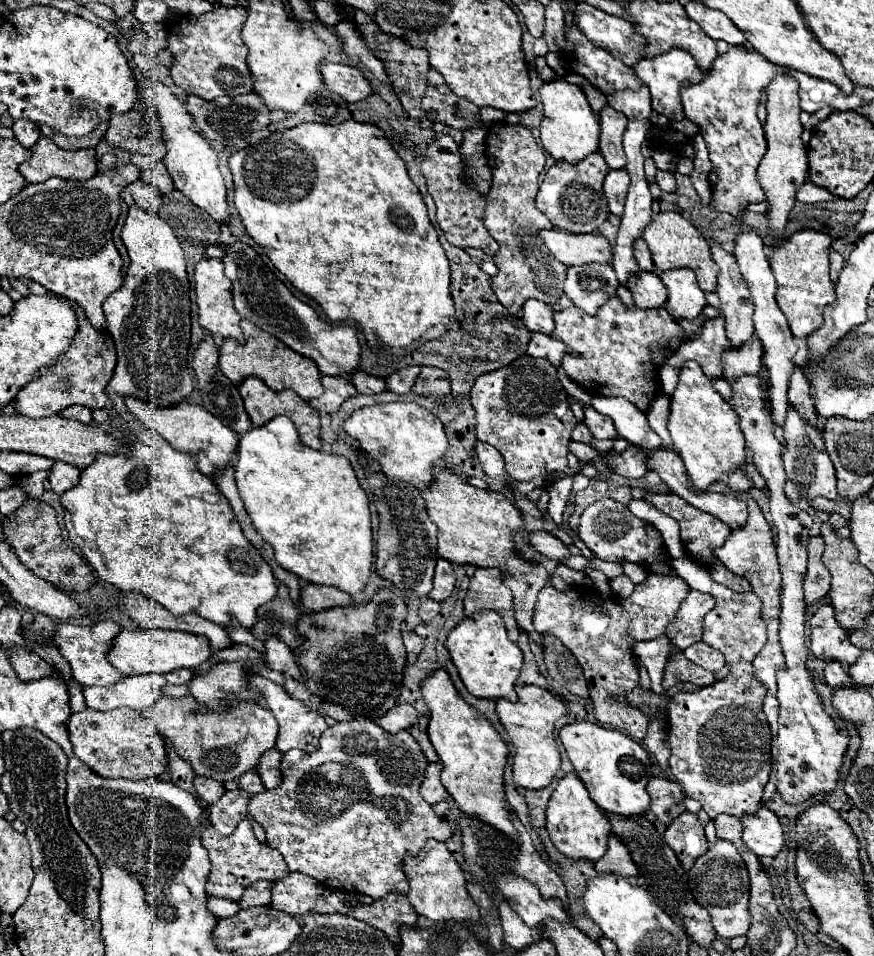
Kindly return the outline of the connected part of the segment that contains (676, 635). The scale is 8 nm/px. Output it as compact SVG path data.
M692 590L688 600L676 612L672 626L668 626L666 636L672 636L672 642L684 650L686 646L702 640L702 624L704 616L714 608L714 600L702 592Z

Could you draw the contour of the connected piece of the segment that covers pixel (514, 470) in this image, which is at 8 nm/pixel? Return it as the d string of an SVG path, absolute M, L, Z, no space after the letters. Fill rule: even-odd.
M524 354L500 370L482 374L470 390L470 404L476 412L476 438L500 450L512 480L530 482L536 476L548 476L552 472L564 472L568 468L566 454L576 418L570 410L568 396L556 376L556 368L548 360Z

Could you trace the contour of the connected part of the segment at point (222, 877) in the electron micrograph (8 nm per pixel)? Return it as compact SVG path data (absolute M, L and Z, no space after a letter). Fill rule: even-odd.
M242 820L236 828L236 834L242 834L242 838L222 836L214 828L204 828L202 832L212 834L210 838L204 838L204 848L208 850L208 856L212 862L208 882L206 882L206 892L212 896L228 898L228 900L240 900L240 896L248 888L248 884L252 884L256 880L274 882L274 880L284 878L290 872L286 862L284 862L284 856L278 850L268 848L268 844L262 844L256 840L250 820Z

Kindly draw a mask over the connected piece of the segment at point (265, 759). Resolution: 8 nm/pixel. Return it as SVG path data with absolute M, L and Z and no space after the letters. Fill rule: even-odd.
M276 748L264 752L264 756L260 756L260 762L256 766L256 772L262 778L262 784L270 790L276 788L282 780L282 772L280 772L280 760L282 760L282 752L278 752Z

